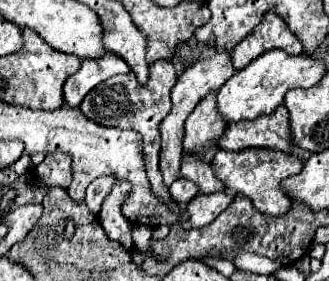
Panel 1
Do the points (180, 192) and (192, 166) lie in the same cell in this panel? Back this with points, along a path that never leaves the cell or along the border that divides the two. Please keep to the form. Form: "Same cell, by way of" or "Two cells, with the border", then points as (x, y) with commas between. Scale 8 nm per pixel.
Two cells, with the border (180, 176), (183, 176), (184, 178), (191, 180), (193, 183), (196, 183), (196, 186), (198, 187), (198, 194)

